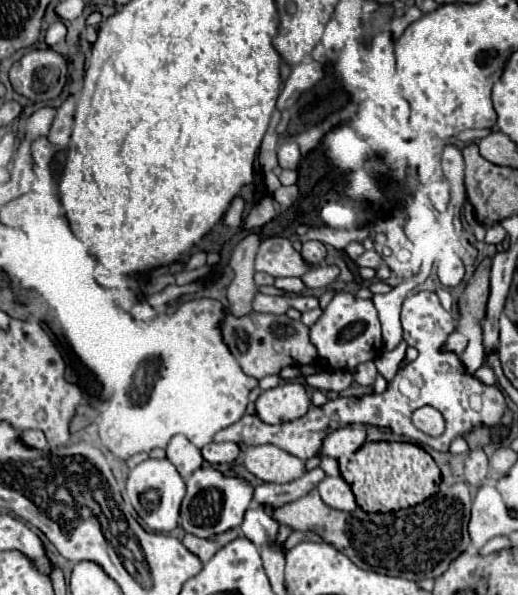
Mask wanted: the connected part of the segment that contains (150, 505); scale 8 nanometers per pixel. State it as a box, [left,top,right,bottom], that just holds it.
[126,460,186,532]

